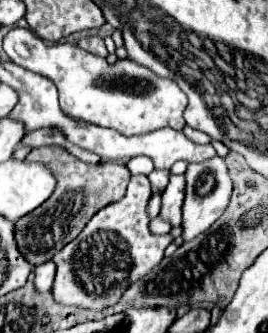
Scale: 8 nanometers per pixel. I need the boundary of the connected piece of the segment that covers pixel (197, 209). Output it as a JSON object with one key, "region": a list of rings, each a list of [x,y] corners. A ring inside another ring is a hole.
{"region":[[[214,156],[210,160],[190,164],[186,170],[186,200],[184,200],[184,208],[182,208],[184,210],[182,238],[188,242],[188,240],[196,238],[198,234],[202,234],[204,230],[208,230],[218,220],[218,216],[222,216],[222,212],[226,210],[226,206],[230,202],[230,194],[232,194],[232,178],[228,176],[228,168],[222,158]]]}

